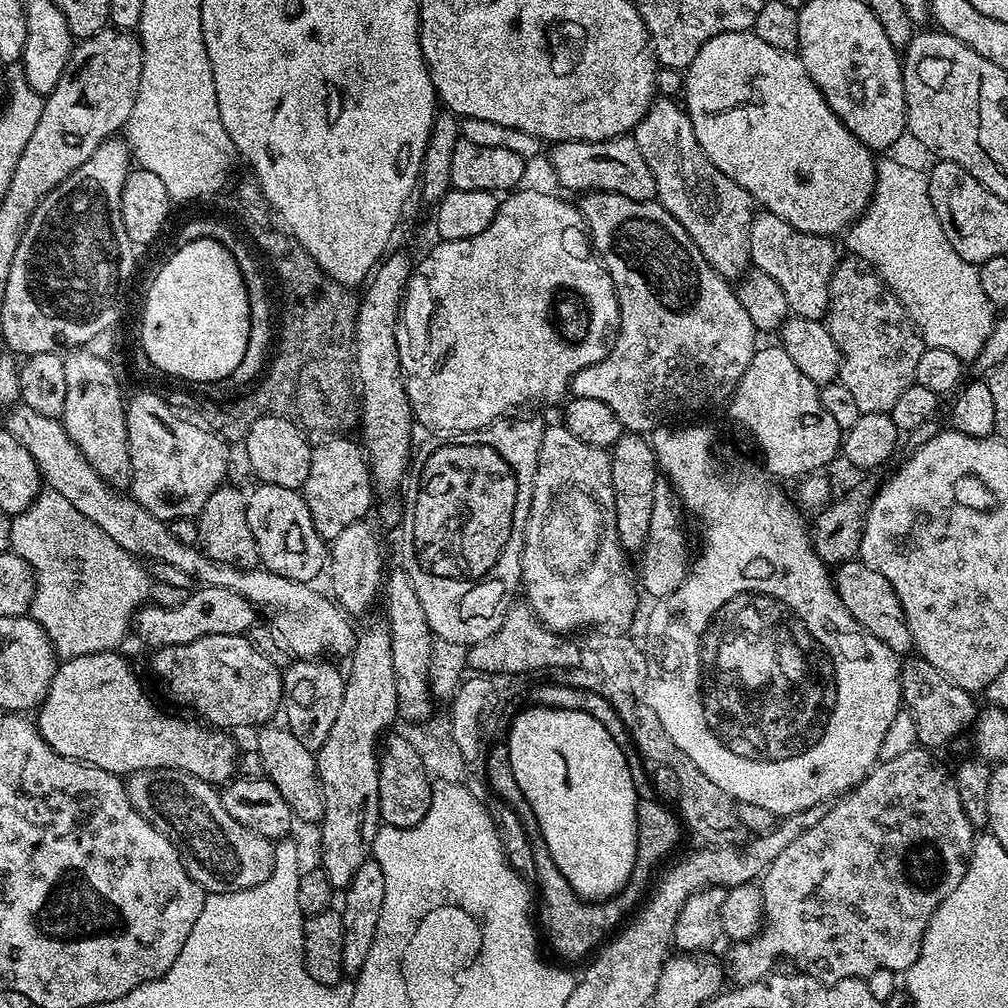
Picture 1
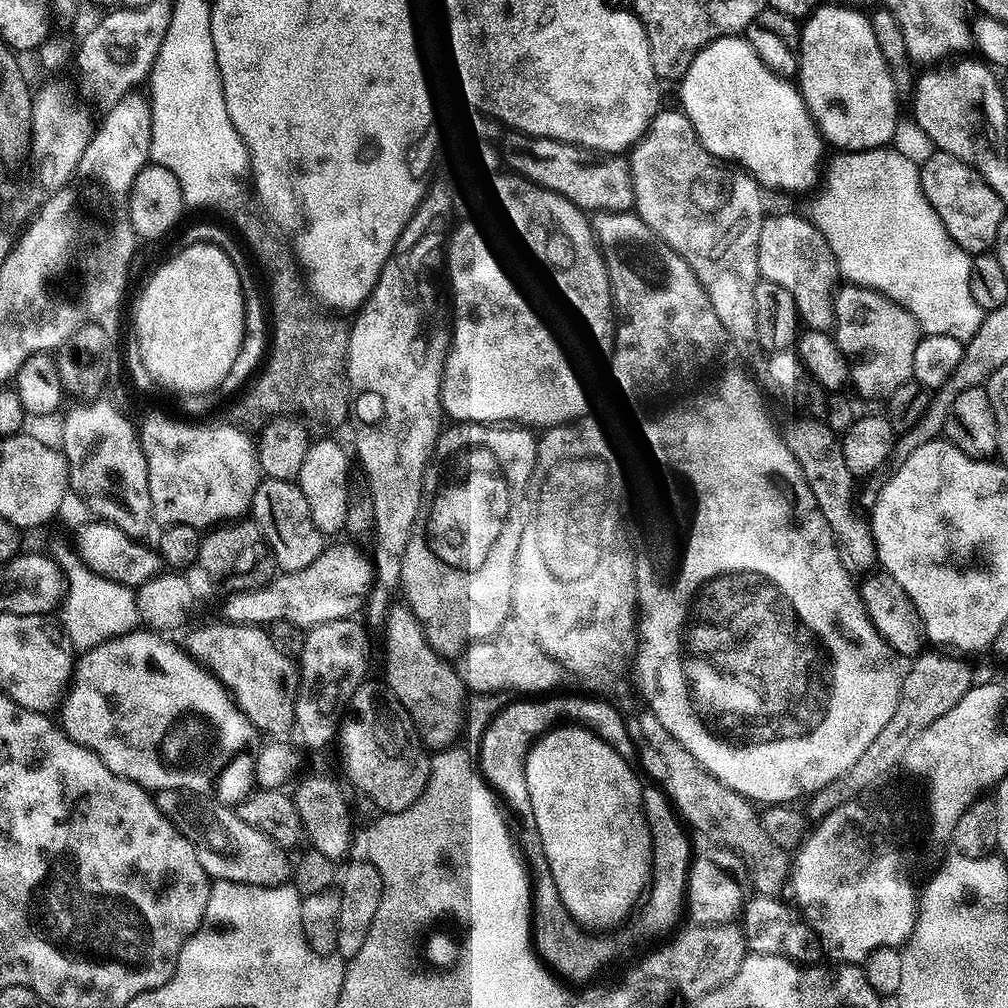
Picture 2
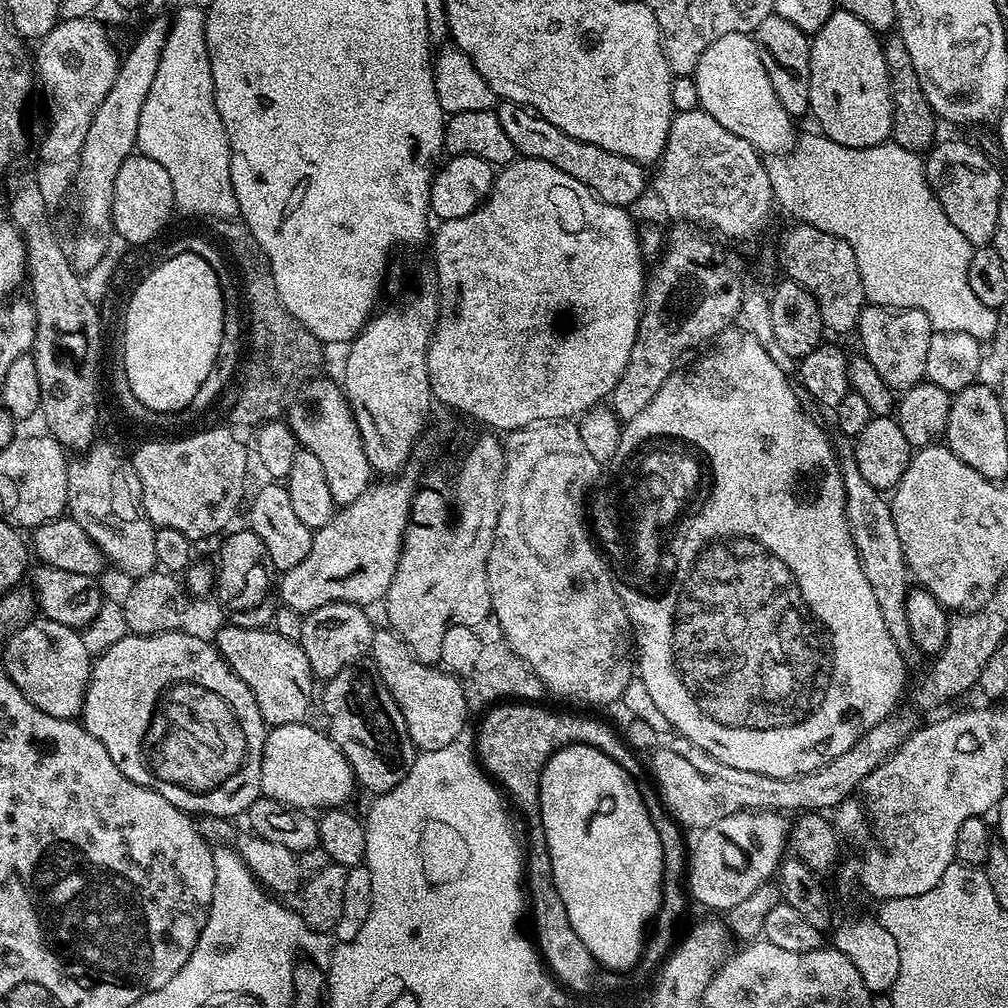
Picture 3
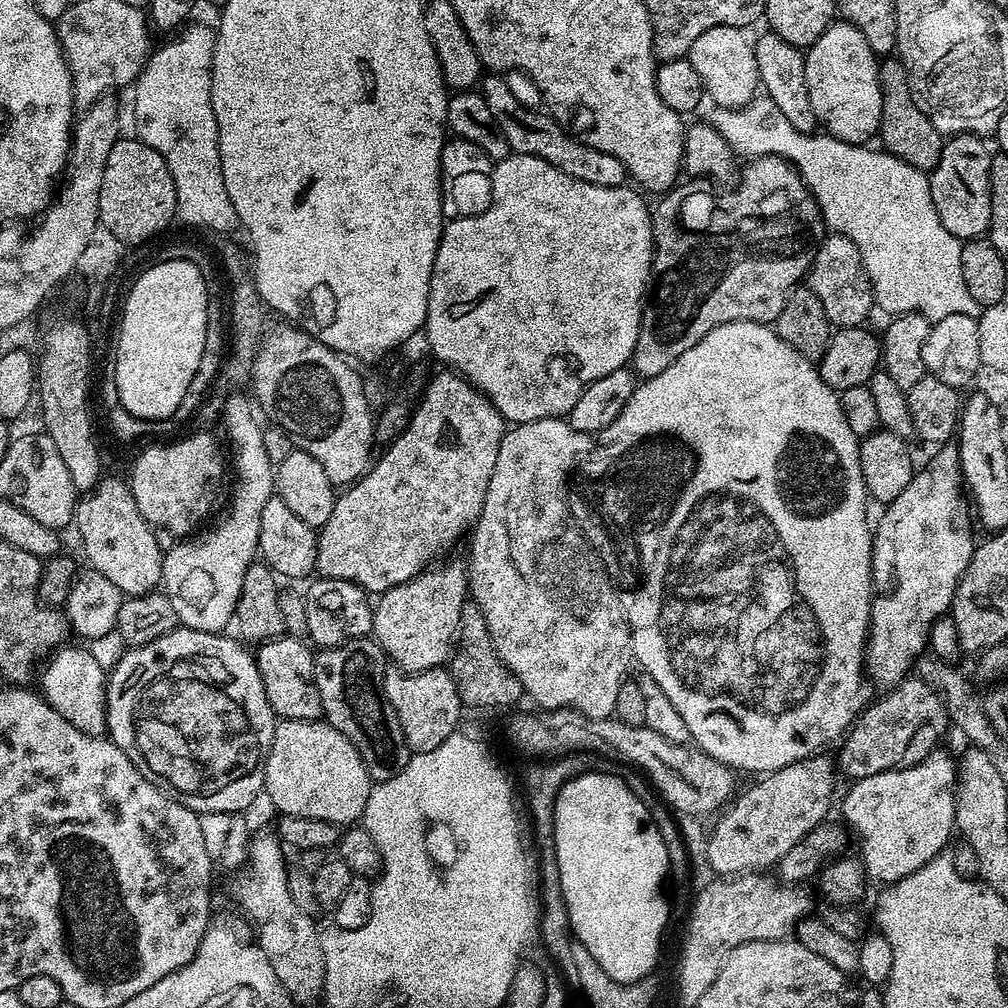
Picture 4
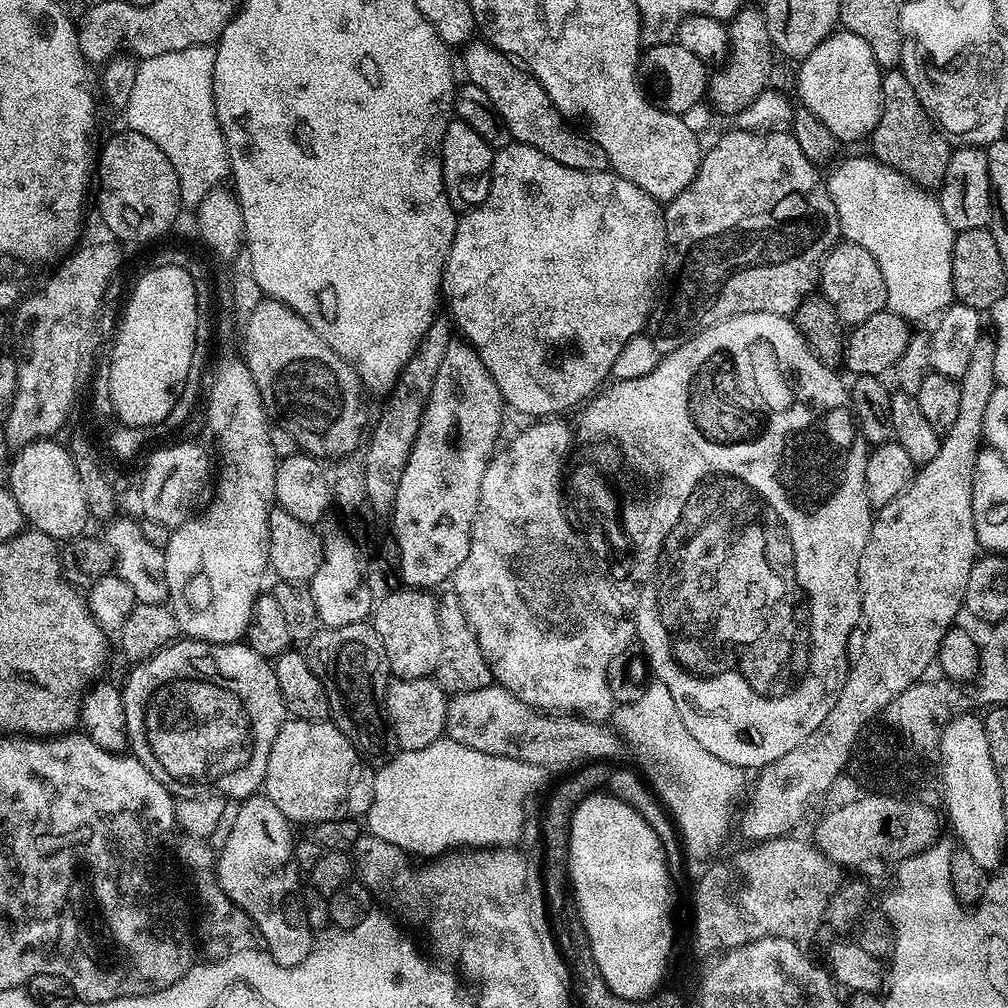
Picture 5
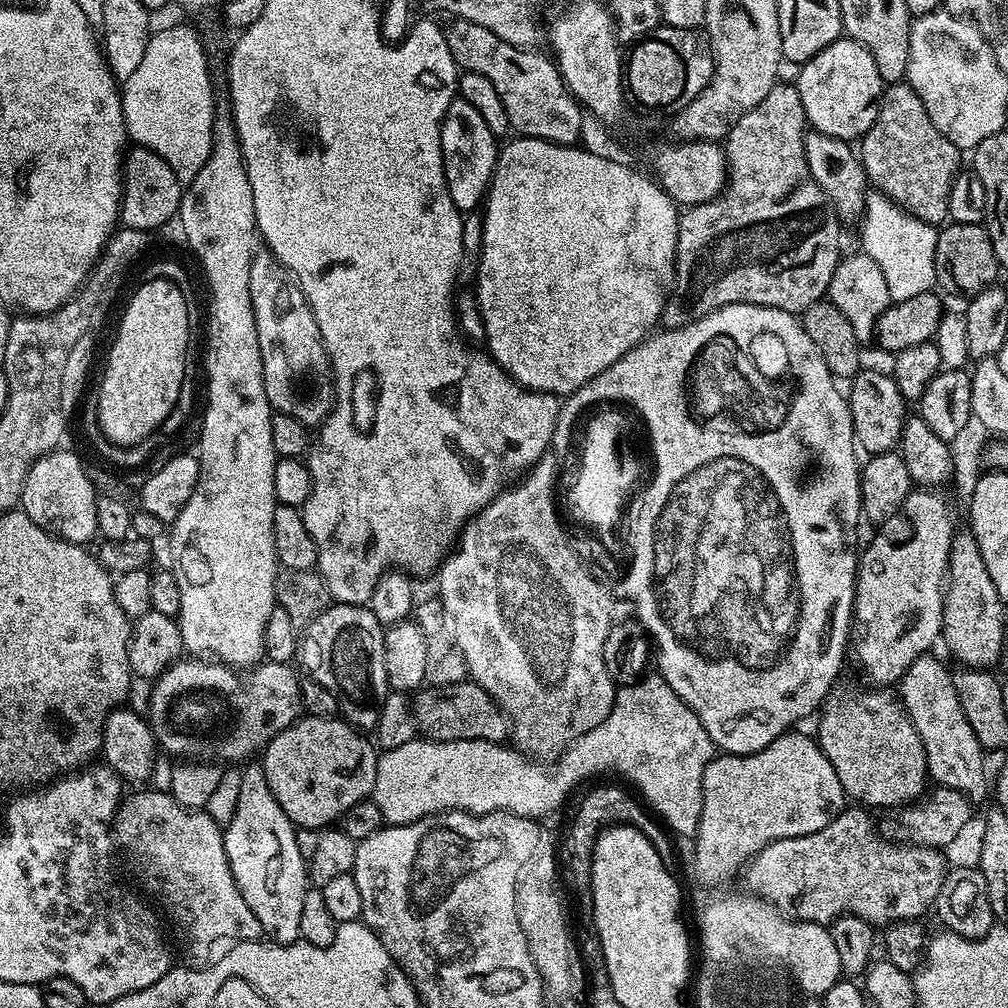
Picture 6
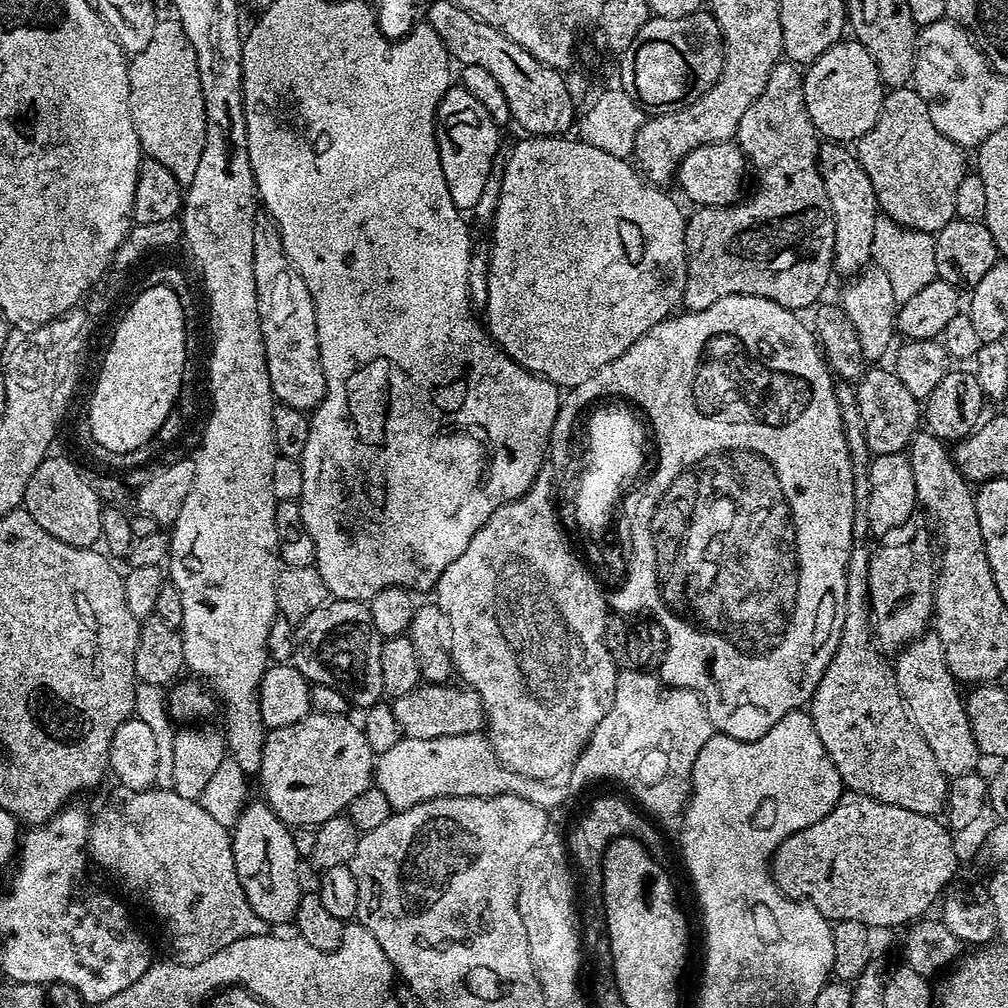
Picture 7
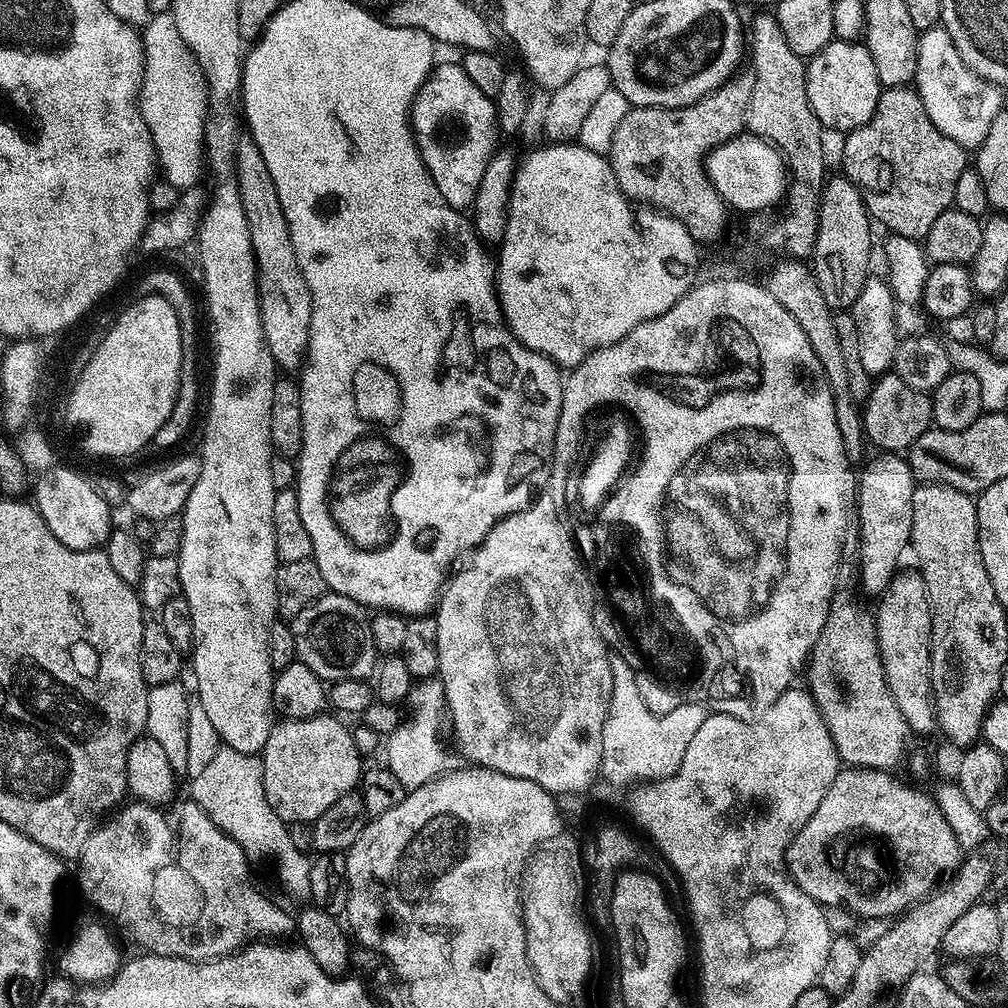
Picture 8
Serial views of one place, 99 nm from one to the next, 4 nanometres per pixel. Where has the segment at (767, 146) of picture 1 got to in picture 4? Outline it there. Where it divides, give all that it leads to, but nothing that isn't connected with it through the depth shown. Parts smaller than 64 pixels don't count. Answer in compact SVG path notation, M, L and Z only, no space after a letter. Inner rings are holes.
M730 26L711 28L702 34L702 38L698 38L698 42L694 42L688 52L686 58L694 70L698 70L698 78L702 78L705 93L713 100L713 105L721 108L745 108L752 103L761 87L756 50L750 36L748 40L748 34L745 29Z

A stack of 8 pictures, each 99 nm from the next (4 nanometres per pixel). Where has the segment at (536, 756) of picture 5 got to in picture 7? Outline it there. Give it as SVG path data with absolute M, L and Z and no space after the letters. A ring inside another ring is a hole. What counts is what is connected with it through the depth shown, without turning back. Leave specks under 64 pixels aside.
M421 683L410 694L391 701L394 722L398 722L401 737L409 740L433 740L447 736L471 736L482 728L482 709L478 694L467 686L455 688L455 683Z

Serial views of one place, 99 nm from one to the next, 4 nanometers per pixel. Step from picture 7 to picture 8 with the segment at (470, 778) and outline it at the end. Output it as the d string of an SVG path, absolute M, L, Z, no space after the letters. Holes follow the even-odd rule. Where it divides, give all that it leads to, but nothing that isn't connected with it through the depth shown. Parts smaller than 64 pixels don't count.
M429 678L413 683L412 693L408 695L407 703L412 704L416 711L416 718L407 724L394 729L386 740L386 752L388 748L387 767L391 768L392 773L404 784L405 789L420 788L423 784L445 775L446 770L453 767L452 760L448 757L448 752L444 749L444 744L440 741L440 736L436 731L440 728L440 712L442 716L442 705L444 704L444 683L438 678Z

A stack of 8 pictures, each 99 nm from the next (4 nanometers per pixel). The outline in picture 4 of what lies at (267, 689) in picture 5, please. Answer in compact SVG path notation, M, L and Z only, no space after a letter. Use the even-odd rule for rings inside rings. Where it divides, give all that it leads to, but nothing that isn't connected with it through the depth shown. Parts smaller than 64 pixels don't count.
M177 626L170 634L158 638L141 648L128 648L124 657L111 669L106 680L108 696L116 696L116 679L112 676L132 676L132 680L140 680L140 676L148 676L152 672L152 664L156 668L168 668L172 660L184 660L184 656L196 656L196 664L208 672L208 676L216 676L232 696L240 696L244 700L244 708L248 708L248 716L252 716L252 724L260 728L260 736L264 740L272 740L276 733L278 717L272 710L272 706L266 696L266 686L260 677L260 671L256 665L253 653L239 639L231 640L228 634L215 632L199 632L193 628Z

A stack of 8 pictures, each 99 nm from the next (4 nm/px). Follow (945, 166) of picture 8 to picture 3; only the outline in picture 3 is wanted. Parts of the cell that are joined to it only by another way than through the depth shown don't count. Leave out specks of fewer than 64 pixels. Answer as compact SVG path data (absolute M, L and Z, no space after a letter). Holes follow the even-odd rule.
M888 34L883 37L882 62L886 66L886 74L888 75L888 99L890 101L890 125L892 128L891 143L902 146L911 152L927 153L937 139L936 124L938 125L938 117L926 102L926 94L922 94L918 74L914 74L914 62L910 62L906 42L902 42L899 34Z

